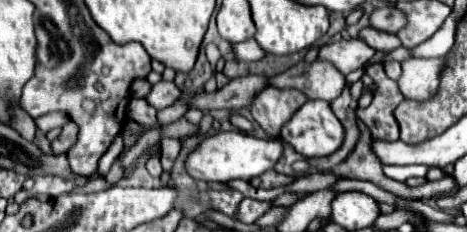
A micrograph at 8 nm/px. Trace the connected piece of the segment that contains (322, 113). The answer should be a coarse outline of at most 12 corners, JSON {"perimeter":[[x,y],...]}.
{"perimeter":[[306,101],[282,141],[308,159],[342,147],[344,127],[324,101]]}

